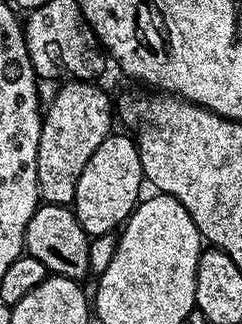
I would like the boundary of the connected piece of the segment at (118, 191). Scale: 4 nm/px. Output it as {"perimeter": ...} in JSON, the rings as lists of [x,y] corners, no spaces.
{"perimeter":[[[110,134],[83,166],[71,207],[90,238],[116,233],[142,199],[141,155],[132,135]]]}

